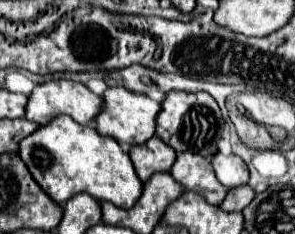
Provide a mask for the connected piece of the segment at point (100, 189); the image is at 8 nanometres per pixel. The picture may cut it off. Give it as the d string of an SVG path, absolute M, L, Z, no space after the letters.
M55 116L53 122L23 138L19 142L19 156L35 182L57 204L65 204L77 192L87 192L99 202L111 202L127 210L141 196L143 182L135 174L129 154L113 138L101 136L89 124L77 124L69 116Z

